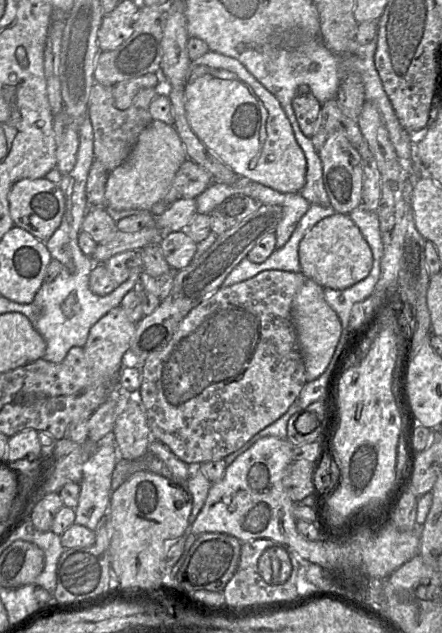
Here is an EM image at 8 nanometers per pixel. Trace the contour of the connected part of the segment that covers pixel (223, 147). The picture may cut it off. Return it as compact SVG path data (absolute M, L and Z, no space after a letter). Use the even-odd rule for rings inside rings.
M208 51L197 59L191 61L185 79L185 105L187 120L198 138L214 152L239 178L247 178L281 193L299 193L305 185L306 158L297 144L291 124L282 109L279 101L271 94L237 59Z

